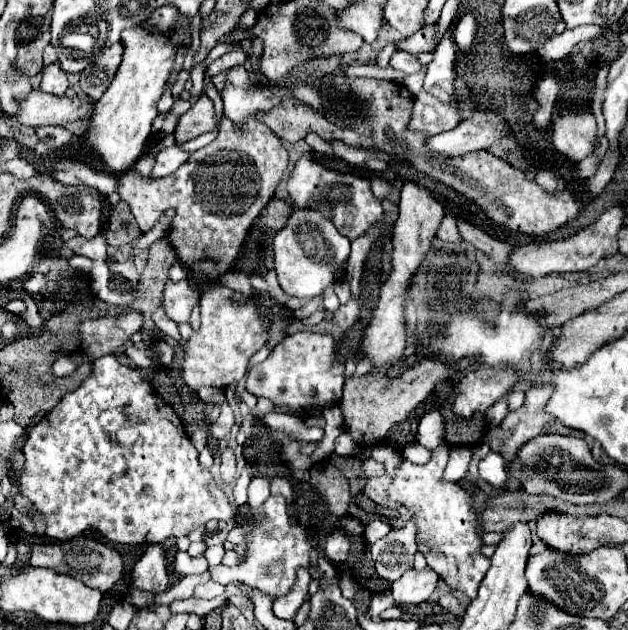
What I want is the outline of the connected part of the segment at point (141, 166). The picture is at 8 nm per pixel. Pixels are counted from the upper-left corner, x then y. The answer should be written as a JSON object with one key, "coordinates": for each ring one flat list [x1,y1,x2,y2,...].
{"coordinates":[[150,152,142,154,142,156,140,156,140,160,136,162,136,170,138,170,142,176,150,176,152,168,154,168,154,156,152,156]]}

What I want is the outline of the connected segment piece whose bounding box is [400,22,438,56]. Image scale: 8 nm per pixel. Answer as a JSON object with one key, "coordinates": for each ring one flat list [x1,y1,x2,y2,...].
{"coordinates":[[434,22,428,28,422,28,418,34,414,34,406,40,400,40,402,50,412,54,412,56,418,56,420,52,434,52,436,46,438,46,436,34,438,34,438,22]]}

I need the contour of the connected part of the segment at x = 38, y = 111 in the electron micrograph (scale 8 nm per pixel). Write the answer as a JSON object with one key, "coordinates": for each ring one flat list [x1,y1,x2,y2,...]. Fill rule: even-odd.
{"coordinates":[[34,90,22,100,20,114,14,118,24,126,68,126,90,118,94,114,94,106,96,100,92,98,68,98]]}

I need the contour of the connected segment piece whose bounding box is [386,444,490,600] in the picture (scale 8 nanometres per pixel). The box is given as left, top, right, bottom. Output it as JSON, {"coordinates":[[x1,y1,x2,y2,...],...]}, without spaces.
{"coordinates":[[446,444,438,446,432,460,426,464,402,460,386,494,390,500,402,504,410,512,410,518,416,522,416,546,418,552,424,554,428,568,432,568,450,588,474,600,478,586,490,568,490,560,480,552,480,516,472,508,472,494,458,482,444,480,446,450]]}

